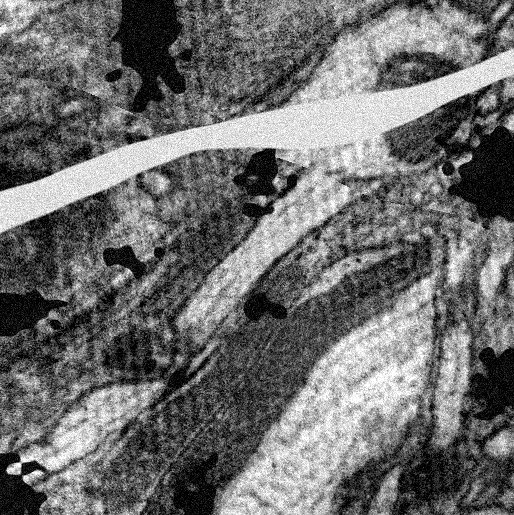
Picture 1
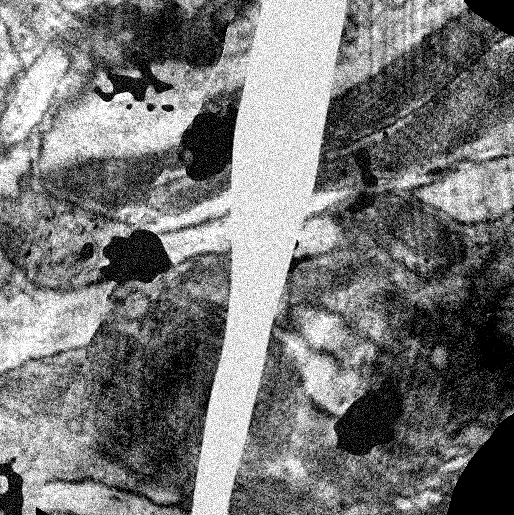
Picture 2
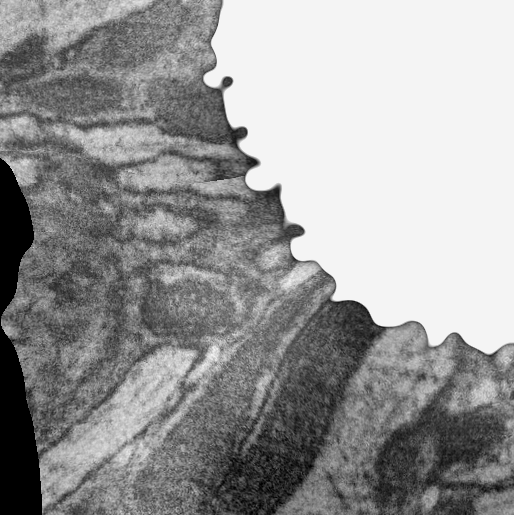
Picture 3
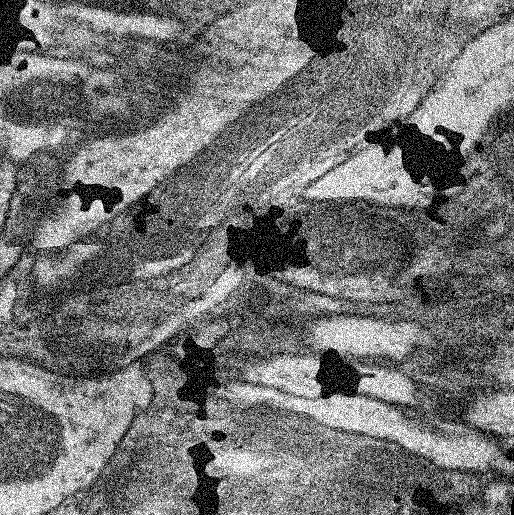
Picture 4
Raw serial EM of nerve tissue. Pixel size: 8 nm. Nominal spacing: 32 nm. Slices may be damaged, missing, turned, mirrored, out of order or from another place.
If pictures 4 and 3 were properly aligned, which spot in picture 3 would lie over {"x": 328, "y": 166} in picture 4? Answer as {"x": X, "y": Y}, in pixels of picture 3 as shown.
{"x": 186, "y": 384}

